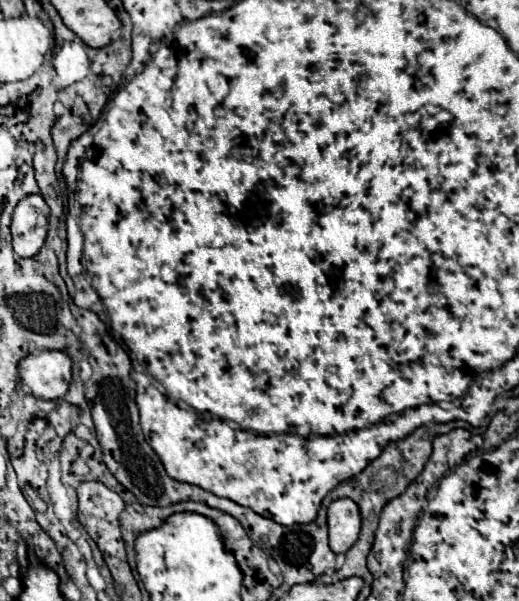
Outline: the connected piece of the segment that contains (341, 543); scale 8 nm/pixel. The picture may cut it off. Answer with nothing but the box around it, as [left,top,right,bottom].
[328,499,360,553]

